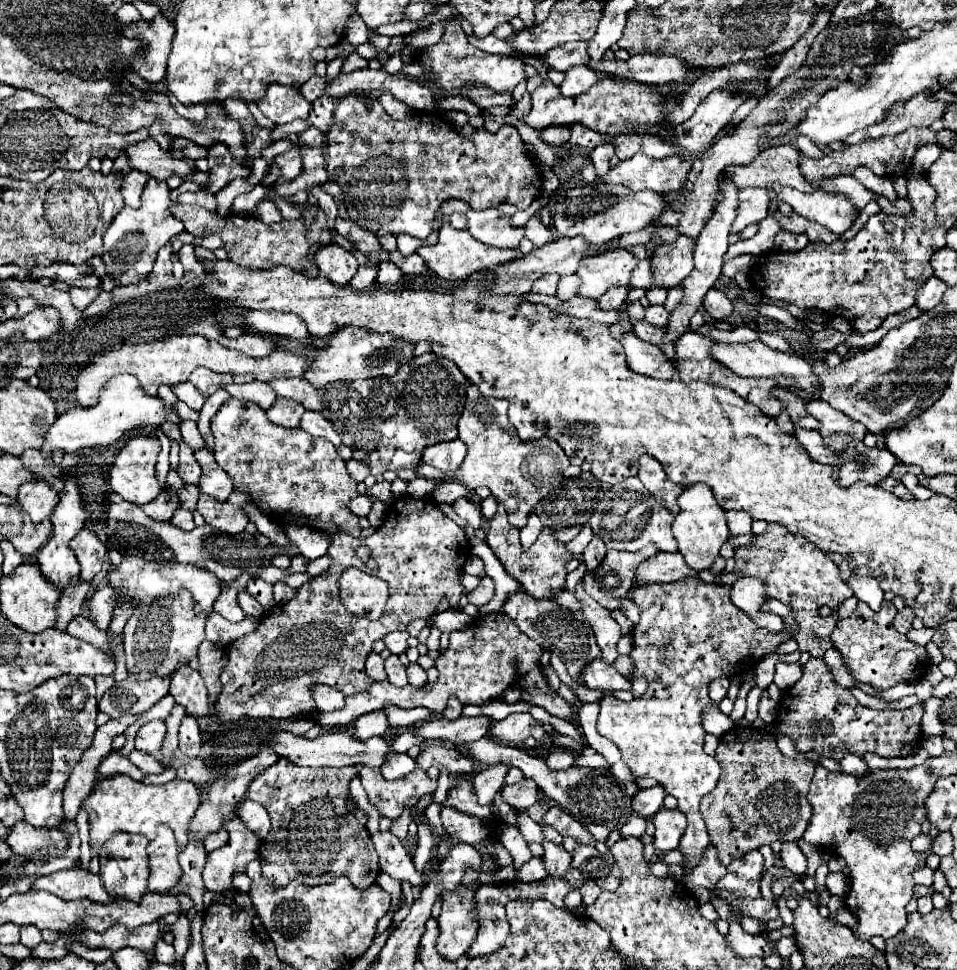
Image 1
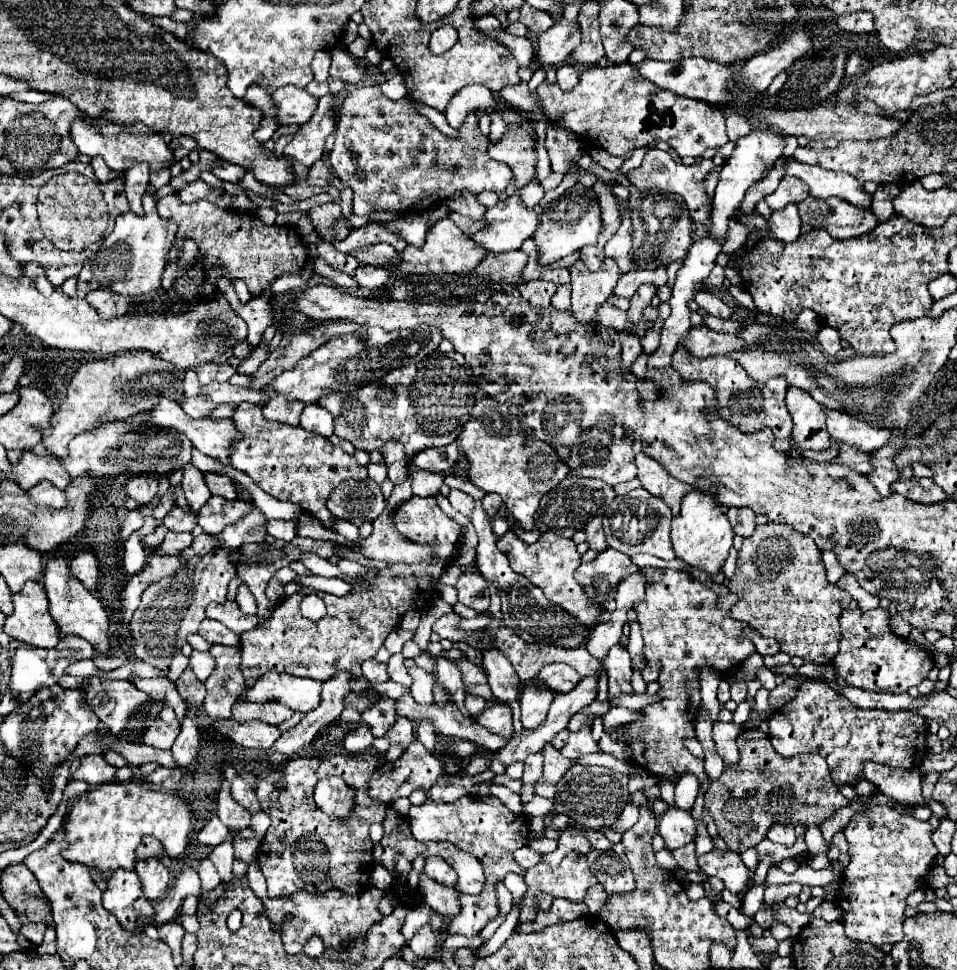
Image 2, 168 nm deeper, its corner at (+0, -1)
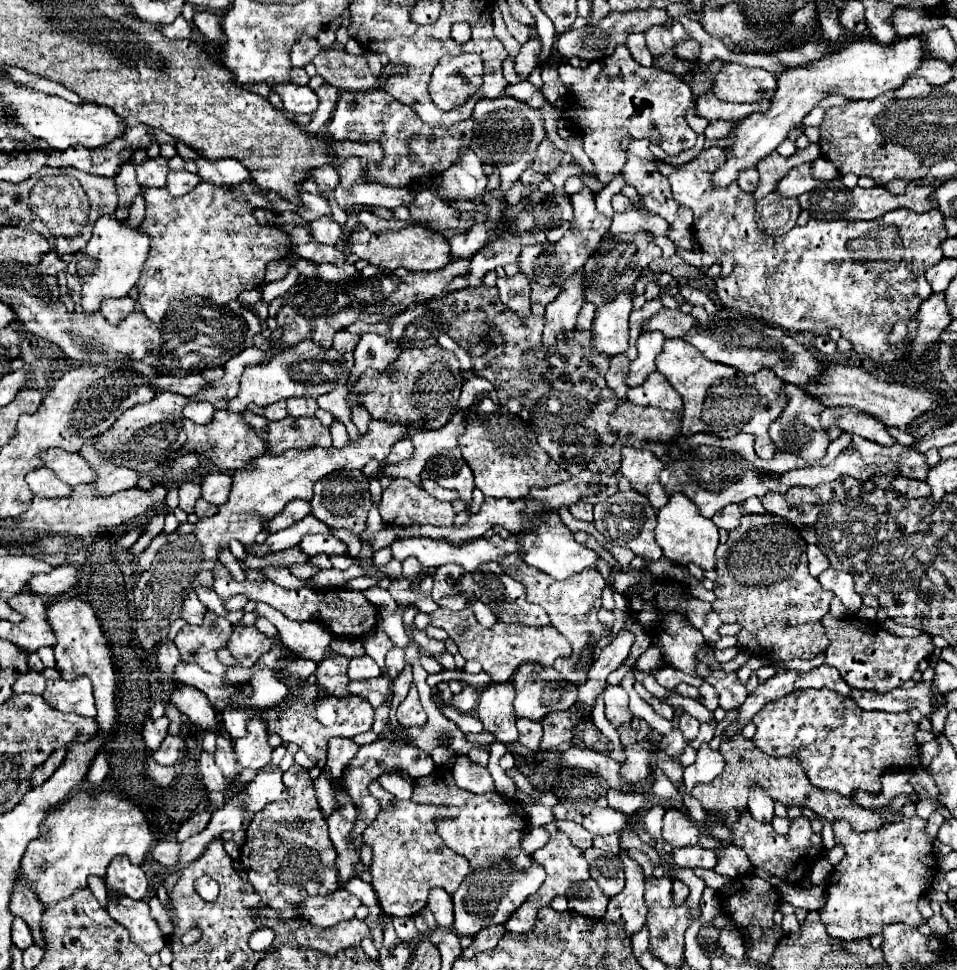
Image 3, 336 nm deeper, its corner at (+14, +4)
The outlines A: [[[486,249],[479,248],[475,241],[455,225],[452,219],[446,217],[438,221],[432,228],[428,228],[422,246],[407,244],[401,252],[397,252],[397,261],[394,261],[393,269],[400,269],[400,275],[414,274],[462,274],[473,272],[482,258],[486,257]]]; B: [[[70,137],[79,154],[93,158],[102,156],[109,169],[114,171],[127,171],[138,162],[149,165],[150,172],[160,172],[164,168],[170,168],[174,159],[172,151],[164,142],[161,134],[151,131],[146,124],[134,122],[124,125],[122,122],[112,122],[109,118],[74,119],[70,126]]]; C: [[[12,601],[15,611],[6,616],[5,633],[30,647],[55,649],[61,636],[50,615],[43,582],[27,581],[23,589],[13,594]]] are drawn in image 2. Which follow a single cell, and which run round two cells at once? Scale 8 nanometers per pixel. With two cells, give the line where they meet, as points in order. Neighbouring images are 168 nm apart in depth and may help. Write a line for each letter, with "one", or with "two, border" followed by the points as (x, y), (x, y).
A: one
B: one
C: one

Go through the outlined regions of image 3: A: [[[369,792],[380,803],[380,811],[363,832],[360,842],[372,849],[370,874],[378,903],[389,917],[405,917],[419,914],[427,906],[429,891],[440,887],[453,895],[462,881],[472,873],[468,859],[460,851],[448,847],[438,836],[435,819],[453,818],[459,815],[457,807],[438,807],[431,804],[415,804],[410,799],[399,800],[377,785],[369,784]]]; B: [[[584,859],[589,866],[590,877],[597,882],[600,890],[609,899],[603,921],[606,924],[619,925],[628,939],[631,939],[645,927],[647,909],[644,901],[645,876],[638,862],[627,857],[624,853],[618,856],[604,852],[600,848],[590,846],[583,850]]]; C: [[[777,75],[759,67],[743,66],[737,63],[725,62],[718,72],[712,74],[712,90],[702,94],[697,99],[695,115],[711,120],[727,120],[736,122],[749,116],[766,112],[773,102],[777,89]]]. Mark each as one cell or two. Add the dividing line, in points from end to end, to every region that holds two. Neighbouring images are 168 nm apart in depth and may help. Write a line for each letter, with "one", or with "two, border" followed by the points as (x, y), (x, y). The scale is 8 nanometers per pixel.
A: one
B: two, border (621, 855), (620, 858), (624, 868), (624, 884), (618, 893), (608, 898)
C: two, border (710, 93), (722, 100), (772, 100)

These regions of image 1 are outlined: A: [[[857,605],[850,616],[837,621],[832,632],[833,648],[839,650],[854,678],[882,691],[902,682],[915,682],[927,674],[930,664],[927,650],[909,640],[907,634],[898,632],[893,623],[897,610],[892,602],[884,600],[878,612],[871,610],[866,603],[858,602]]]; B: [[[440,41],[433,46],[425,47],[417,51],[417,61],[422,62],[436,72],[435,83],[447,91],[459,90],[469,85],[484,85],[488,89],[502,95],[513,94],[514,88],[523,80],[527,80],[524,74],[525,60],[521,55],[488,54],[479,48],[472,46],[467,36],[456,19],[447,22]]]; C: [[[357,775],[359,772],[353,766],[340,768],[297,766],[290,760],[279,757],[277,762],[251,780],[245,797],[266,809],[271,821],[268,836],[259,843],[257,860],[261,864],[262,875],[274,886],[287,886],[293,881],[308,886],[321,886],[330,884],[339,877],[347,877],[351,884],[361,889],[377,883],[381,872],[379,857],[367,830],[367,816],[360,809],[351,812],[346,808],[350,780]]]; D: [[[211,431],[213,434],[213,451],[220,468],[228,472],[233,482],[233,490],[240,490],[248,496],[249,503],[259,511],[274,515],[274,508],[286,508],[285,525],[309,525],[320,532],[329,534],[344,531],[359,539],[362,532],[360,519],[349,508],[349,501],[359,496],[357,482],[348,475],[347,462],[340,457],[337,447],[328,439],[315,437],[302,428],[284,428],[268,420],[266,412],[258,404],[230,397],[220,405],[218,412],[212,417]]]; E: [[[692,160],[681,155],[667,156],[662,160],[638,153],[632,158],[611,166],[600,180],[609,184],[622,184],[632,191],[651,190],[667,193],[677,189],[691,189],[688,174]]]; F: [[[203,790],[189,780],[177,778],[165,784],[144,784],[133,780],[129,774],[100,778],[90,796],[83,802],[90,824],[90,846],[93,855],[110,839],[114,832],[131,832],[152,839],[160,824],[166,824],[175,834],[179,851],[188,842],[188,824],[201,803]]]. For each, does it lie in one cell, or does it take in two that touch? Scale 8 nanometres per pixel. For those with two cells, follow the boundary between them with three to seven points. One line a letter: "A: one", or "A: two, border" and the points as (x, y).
A: one
B: one
C: one
D: one
E: one
F: one

